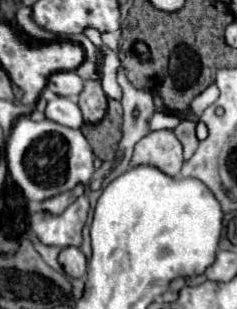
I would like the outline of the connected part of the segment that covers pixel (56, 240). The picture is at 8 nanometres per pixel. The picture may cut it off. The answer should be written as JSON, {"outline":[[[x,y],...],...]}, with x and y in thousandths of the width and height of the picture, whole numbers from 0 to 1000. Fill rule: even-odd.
{"outline":[[[342,631],[257,696],[207,696],[190,683],[139,689],[131,735],[190,793],[333,799],[350,780],[350,735],[367,715],[367,689],[376,689],[376,644]]]}

